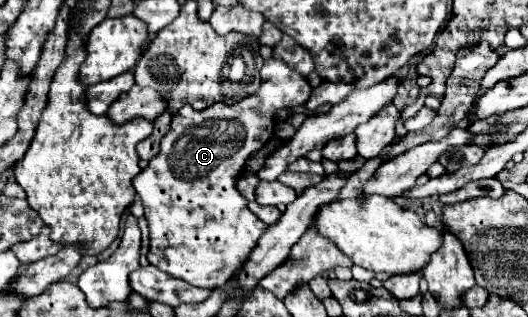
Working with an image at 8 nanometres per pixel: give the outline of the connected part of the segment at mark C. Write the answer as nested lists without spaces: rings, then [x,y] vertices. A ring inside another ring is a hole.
[[[267,58],[261,70],[261,88],[257,96],[245,98],[233,106],[217,102],[201,112],[193,110],[191,106],[183,106],[177,116],[171,118],[171,130],[161,140],[161,152],[141,174],[137,174],[137,178],[133,178],[133,188],[143,202],[149,224],[149,264],[189,282],[191,286],[225,286],[225,282],[233,276],[233,270],[237,270],[237,266],[247,260],[259,236],[267,230],[267,224],[247,208],[247,200],[237,190],[237,180],[243,172],[243,166],[253,152],[271,140],[275,130],[275,112],[279,108],[305,104],[309,94],[311,86],[301,74],[297,74],[297,70],[291,70],[281,60]]]

